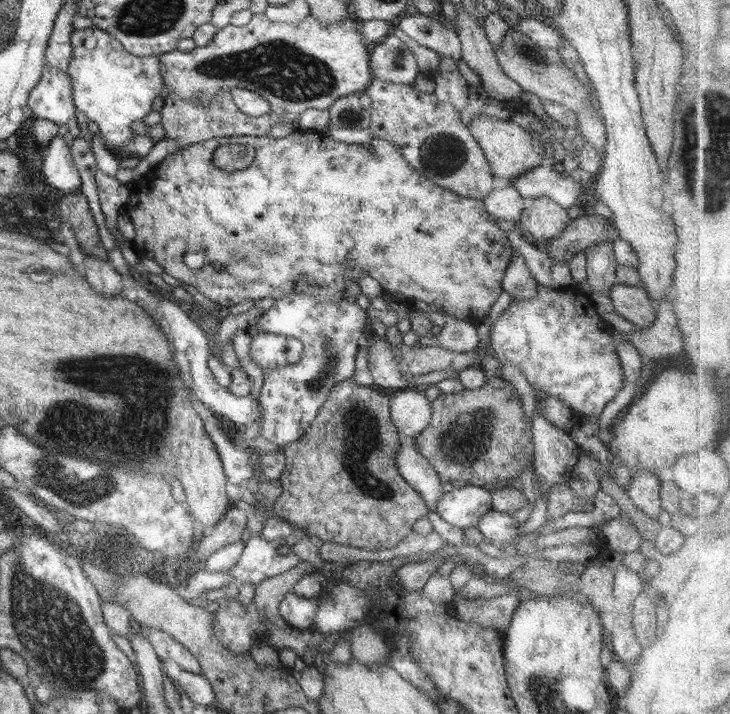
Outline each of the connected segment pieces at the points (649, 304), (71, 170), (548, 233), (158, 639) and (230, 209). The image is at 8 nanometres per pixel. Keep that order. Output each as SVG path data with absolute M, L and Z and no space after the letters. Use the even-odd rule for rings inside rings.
M616 282L610 288L614 310L639 329L650 328L656 320L658 301L652 301L644 287Z
M60 135L54 137L42 150L42 157L41 172L49 186L64 194L82 193L80 175L72 161L70 147Z
M527 198L525 202L516 224L530 232L537 244L556 238L571 222L566 209L549 198Z
M156 627L145 630L147 639L152 643L158 658L161 661L174 661L181 666L184 671L203 674L203 669L198 659L173 636L161 631Z
M300 129L280 138L256 136L252 140L252 146L256 149L252 164L248 165L248 168L230 173L213 163L213 152L222 144L229 144L228 137L218 137L180 147L156 165L154 170L134 180L134 188L129 190L128 202L123 206L124 213L134 224L136 235L131 242L138 254L155 260L160 264L160 268L164 268L166 274L170 274L180 282L195 286L198 292L222 308L227 309L242 301L258 301L262 298L274 298L277 301L288 295L306 295L320 298L322 303L336 305L346 298L348 280L358 283L361 276L368 275L379 283L380 289L394 295L400 303L407 302L414 306L432 307L456 316L456 319L460 321L477 323L481 318L489 315L492 306L502 293L501 282L511 256L514 254L507 232L498 227L492 217L485 212L482 199L458 196L455 192L434 184L412 168L402 156L400 149L387 140L373 138L367 144L346 144L332 140L326 134ZM188 252L192 254L202 252L202 258L204 258L202 268L194 270L184 263L184 254Z

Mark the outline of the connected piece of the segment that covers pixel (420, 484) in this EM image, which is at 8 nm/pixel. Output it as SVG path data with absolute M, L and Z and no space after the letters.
M402 444L395 452L395 465L400 476L420 493L429 510L434 511L436 502L438 502L448 486L444 485L440 480L436 469L429 463L429 460L422 456L414 446Z

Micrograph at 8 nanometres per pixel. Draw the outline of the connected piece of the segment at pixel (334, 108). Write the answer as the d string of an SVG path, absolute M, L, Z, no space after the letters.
M358 94L344 96L330 105L329 125L336 128L369 128L371 116L360 104Z

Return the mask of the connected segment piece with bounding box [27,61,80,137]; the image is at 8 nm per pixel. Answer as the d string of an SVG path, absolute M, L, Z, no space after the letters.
M46 61L43 66L41 79L31 90L27 104L31 108L33 117L51 120L60 126L68 126L72 136L80 136L80 127L78 126L76 114L74 113L76 107L74 107L72 92L71 78L67 72L50 66Z

